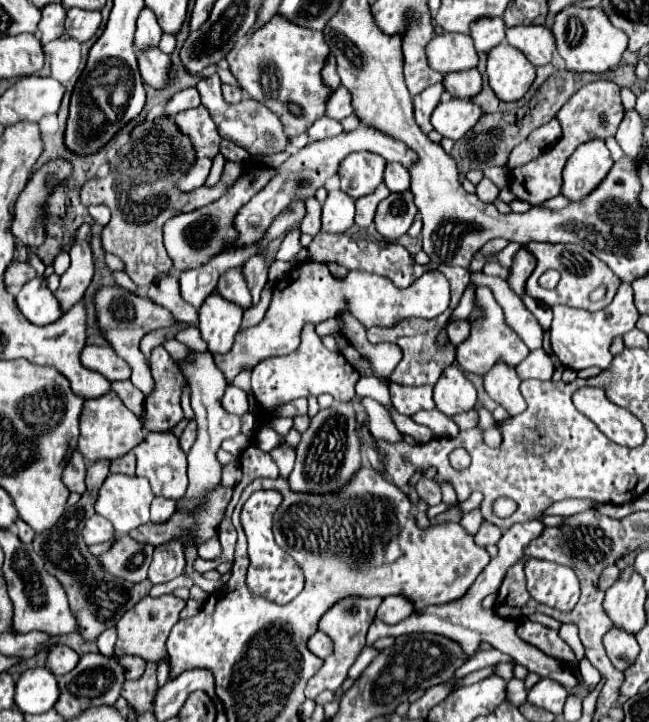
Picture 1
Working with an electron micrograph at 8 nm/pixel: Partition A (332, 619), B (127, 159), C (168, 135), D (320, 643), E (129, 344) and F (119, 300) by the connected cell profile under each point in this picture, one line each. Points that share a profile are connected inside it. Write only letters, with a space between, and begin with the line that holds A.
A
B C
D
E F

